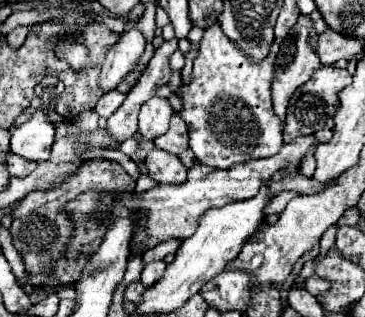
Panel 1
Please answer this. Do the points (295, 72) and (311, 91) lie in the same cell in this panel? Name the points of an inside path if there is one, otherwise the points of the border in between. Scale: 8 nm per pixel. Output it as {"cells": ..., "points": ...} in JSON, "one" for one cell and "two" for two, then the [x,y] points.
{"cells":"two","points":[[284,121],[290,98],[292,98],[297,89],[300,89],[310,80],[312,74],[321,65]]}

